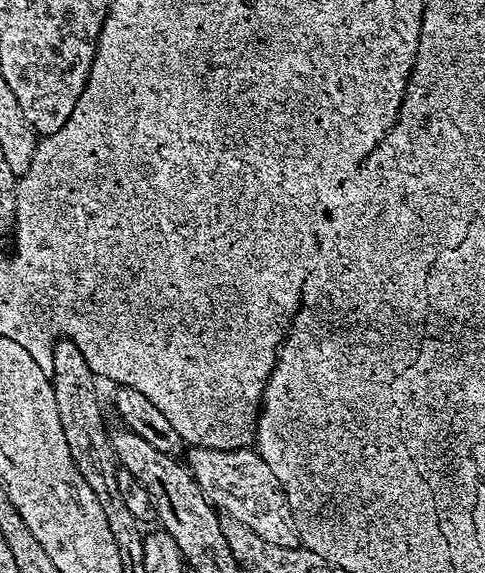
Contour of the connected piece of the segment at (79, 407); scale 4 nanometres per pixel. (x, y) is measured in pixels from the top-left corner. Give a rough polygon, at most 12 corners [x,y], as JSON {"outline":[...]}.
{"outline":[[81,357],[51,371],[71,453],[99,504],[124,499],[109,460],[93,458],[97,383]]}

